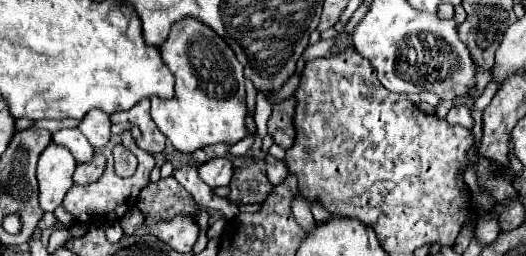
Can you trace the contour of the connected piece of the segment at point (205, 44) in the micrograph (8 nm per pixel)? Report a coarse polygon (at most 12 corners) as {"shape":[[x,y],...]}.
{"shape":[[197,18],[159,46],[175,96],[151,118],[179,152],[247,136],[235,52]]}

